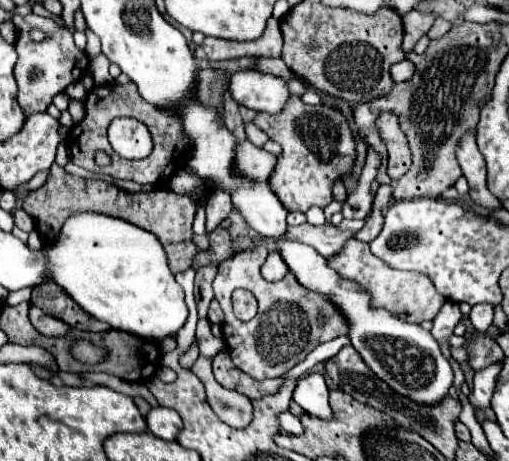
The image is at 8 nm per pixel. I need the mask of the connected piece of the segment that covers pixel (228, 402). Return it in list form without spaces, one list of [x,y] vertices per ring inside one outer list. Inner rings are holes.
[[[199,358],[191,372],[203,380],[207,390],[207,400],[213,406],[215,414],[233,428],[245,428],[249,426],[253,418],[251,400],[237,391],[231,391],[216,383],[211,372],[211,358]]]

